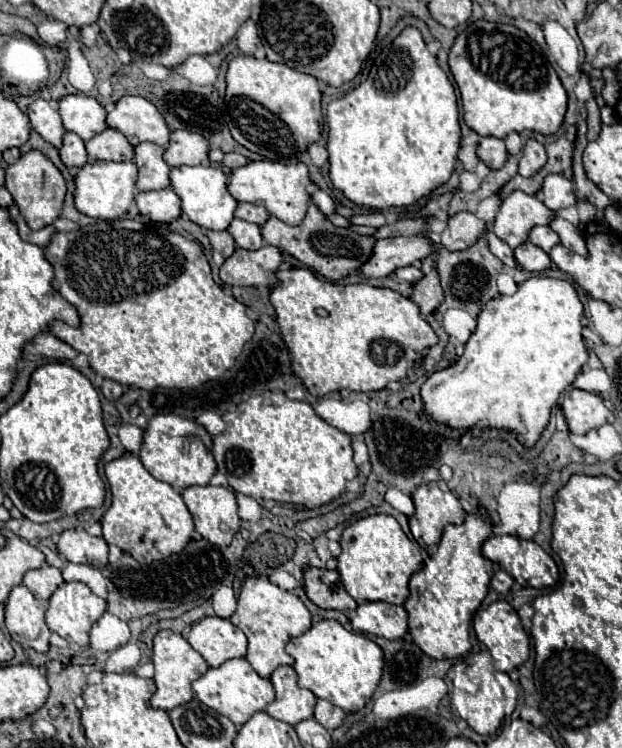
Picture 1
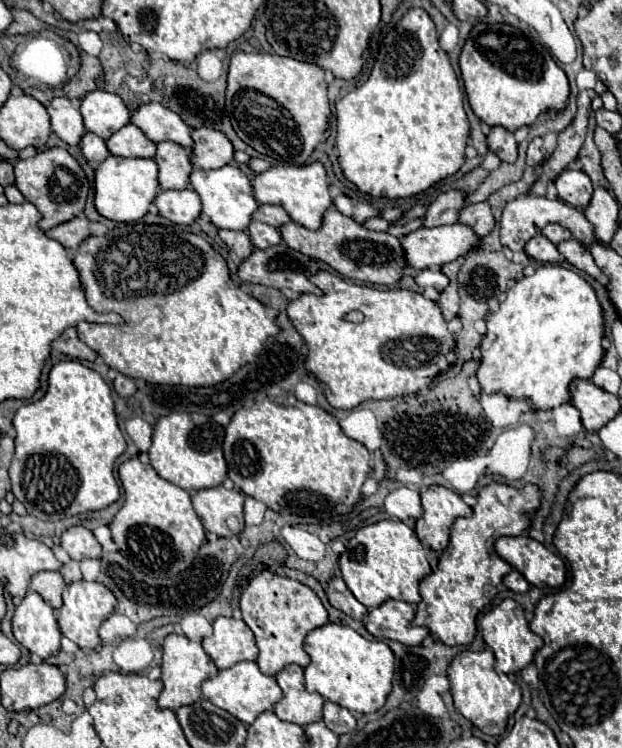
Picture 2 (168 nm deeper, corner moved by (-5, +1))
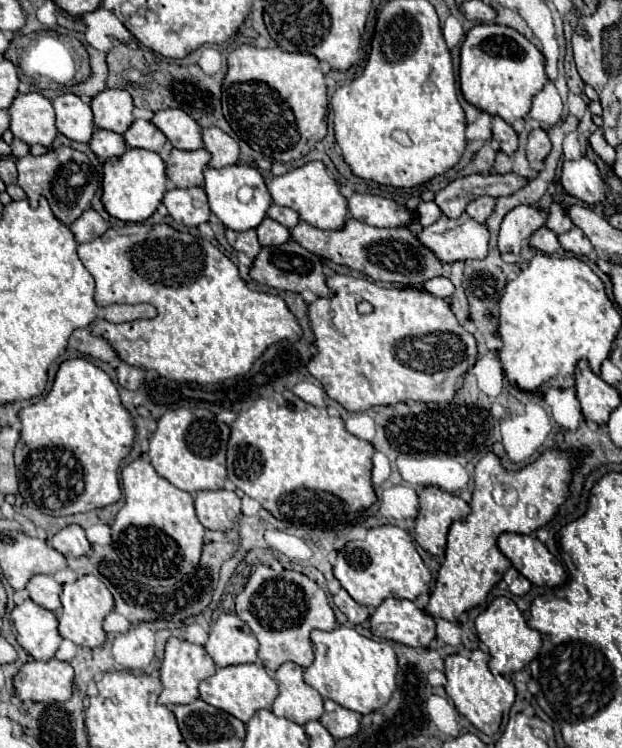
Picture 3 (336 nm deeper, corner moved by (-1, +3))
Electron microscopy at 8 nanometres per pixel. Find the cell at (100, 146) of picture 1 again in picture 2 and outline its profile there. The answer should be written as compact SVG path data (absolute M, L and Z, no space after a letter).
M127 124L115 132L107 140L107 148L111 154L123 158L153 158L157 152L157 144L151 142L135 124Z

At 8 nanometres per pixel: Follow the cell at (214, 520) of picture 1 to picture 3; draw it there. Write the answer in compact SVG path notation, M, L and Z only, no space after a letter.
M203 490L195 494L199 522L207 530L231 530L241 516L241 498L231 490Z

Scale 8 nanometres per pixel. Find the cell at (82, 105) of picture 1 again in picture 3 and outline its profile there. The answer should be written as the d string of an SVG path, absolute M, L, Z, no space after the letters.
M105 88L91 98L89 106L93 112L95 128L123 134L123 130L127 130L133 122L133 100L127 90Z

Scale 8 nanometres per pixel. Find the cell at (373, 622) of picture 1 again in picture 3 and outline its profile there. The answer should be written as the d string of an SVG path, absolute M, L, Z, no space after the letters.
M383 600L371 614L369 624L377 638L387 638L411 648L427 646L435 638L435 620L411 600Z

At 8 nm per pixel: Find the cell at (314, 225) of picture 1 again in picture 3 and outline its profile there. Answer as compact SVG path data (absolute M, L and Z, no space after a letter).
M355 218L345 220L345 224L337 230L319 230L315 226L309 226L307 222L299 222L295 228L291 228L291 238L309 252L323 256L339 266L359 270L377 282L399 282L407 286L419 286L427 278L441 274L441 262L437 262L431 250L427 250L415 238L415 234L405 228L375 228Z

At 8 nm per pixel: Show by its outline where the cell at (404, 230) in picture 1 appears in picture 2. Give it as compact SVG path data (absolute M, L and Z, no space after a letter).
M465 190L443 192L435 202L429 204L429 210L425 214L425 226L455 224L459 220L459 212L465 204L465 198L467 198Z

